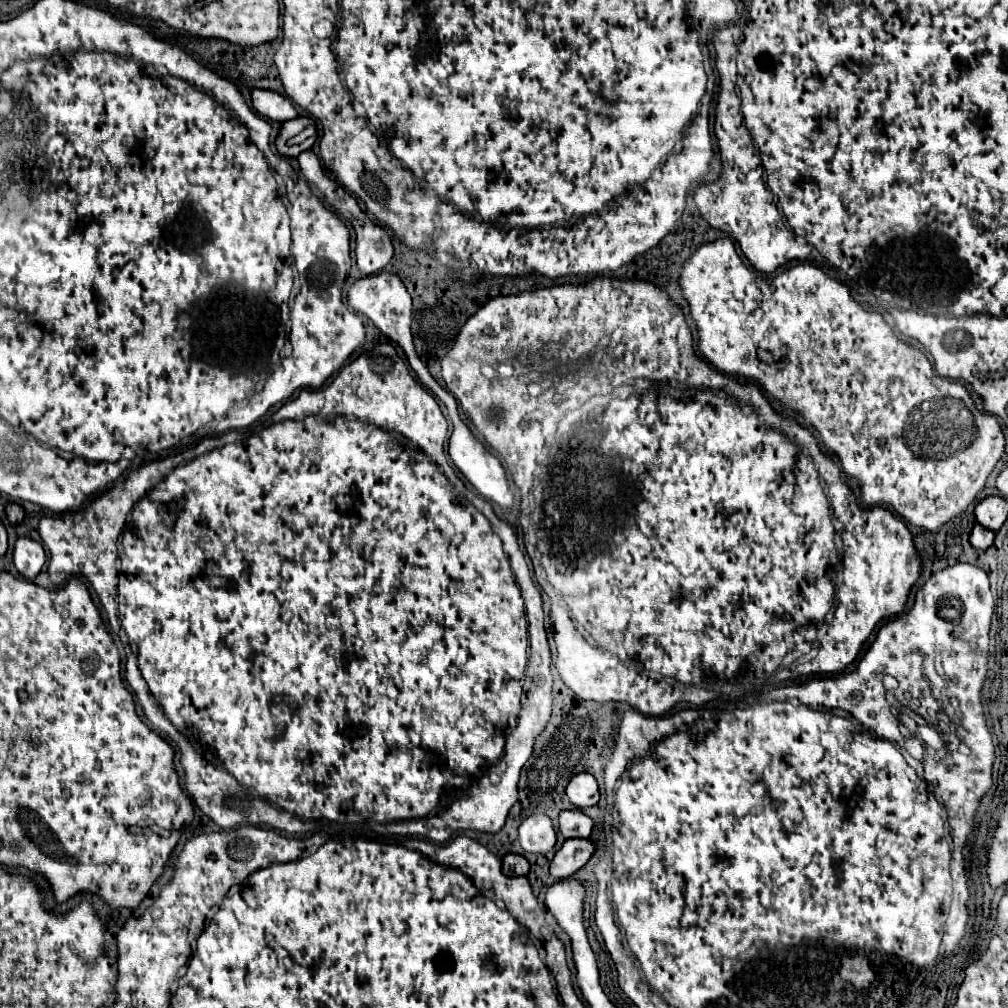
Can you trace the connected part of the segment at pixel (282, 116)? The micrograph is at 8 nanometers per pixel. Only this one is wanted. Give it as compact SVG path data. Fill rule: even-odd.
M253 90L253 108L259 116L275 122L287 122L299 116L289 98L271 90Z

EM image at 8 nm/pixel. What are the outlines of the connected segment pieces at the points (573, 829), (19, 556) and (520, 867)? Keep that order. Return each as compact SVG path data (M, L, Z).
M565 810L559 814L559 832L565 840L569 838L589 838L593 820L581 810Z
M25 536L17 538L13 554L15 554L17 572L27 580L33 580L41 572L41 568L45 564L43 546L39 542L31 540L31 538L25 538Z
M507 854L503 858L503 872L507 876L527 876L529 862L519 854Z

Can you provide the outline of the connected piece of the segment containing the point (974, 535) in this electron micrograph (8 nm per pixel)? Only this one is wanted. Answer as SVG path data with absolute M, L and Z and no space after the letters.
M979 524L973 528L973 532L971 532L971 546L975 548L975 550L987 550L987 548L991 548L993 546L993 540L995 540L995 534L993 532L989 532L987 528L983 530L983 528L979 528Z

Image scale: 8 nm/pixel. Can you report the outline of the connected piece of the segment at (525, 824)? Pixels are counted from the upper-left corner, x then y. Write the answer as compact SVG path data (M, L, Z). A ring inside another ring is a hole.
M533 814L525 818L519 826L519 842L525 852L547 854L557 844L557 834L553 822L545 814Z

